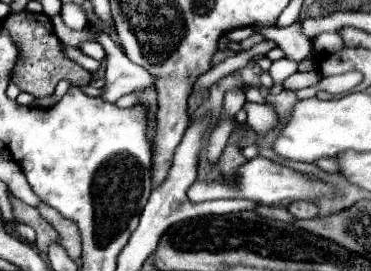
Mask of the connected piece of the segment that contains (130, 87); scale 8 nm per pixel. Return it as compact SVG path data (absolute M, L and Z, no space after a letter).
M92 23L92 29L96 29L94 41L100 43L106 51L106 83L100 95L104 101L114 103L118 97L128 95L140 87L154 87L154 79L148 75L148 71L128 61L124 51L98 23Z

